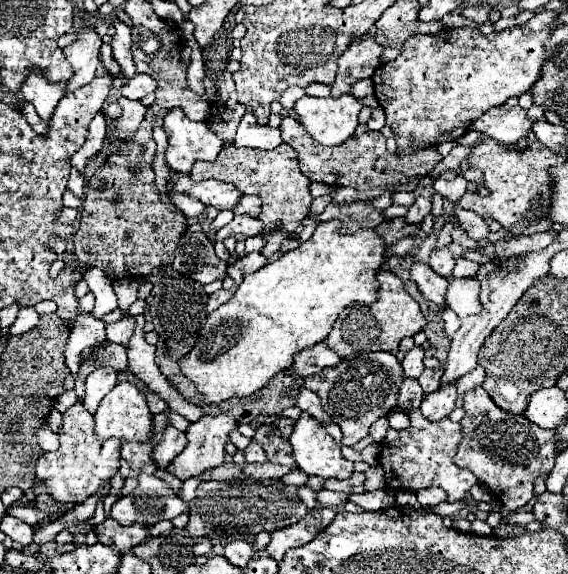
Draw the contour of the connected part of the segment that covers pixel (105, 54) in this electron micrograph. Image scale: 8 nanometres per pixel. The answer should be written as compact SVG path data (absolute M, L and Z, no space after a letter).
M102 44L101 49L101 59L104 68L110 70L110 74L114 74L116 78L122 78L122 72L120 72L120 66L114 62L114 57L112 55L112 48L110 44Z

